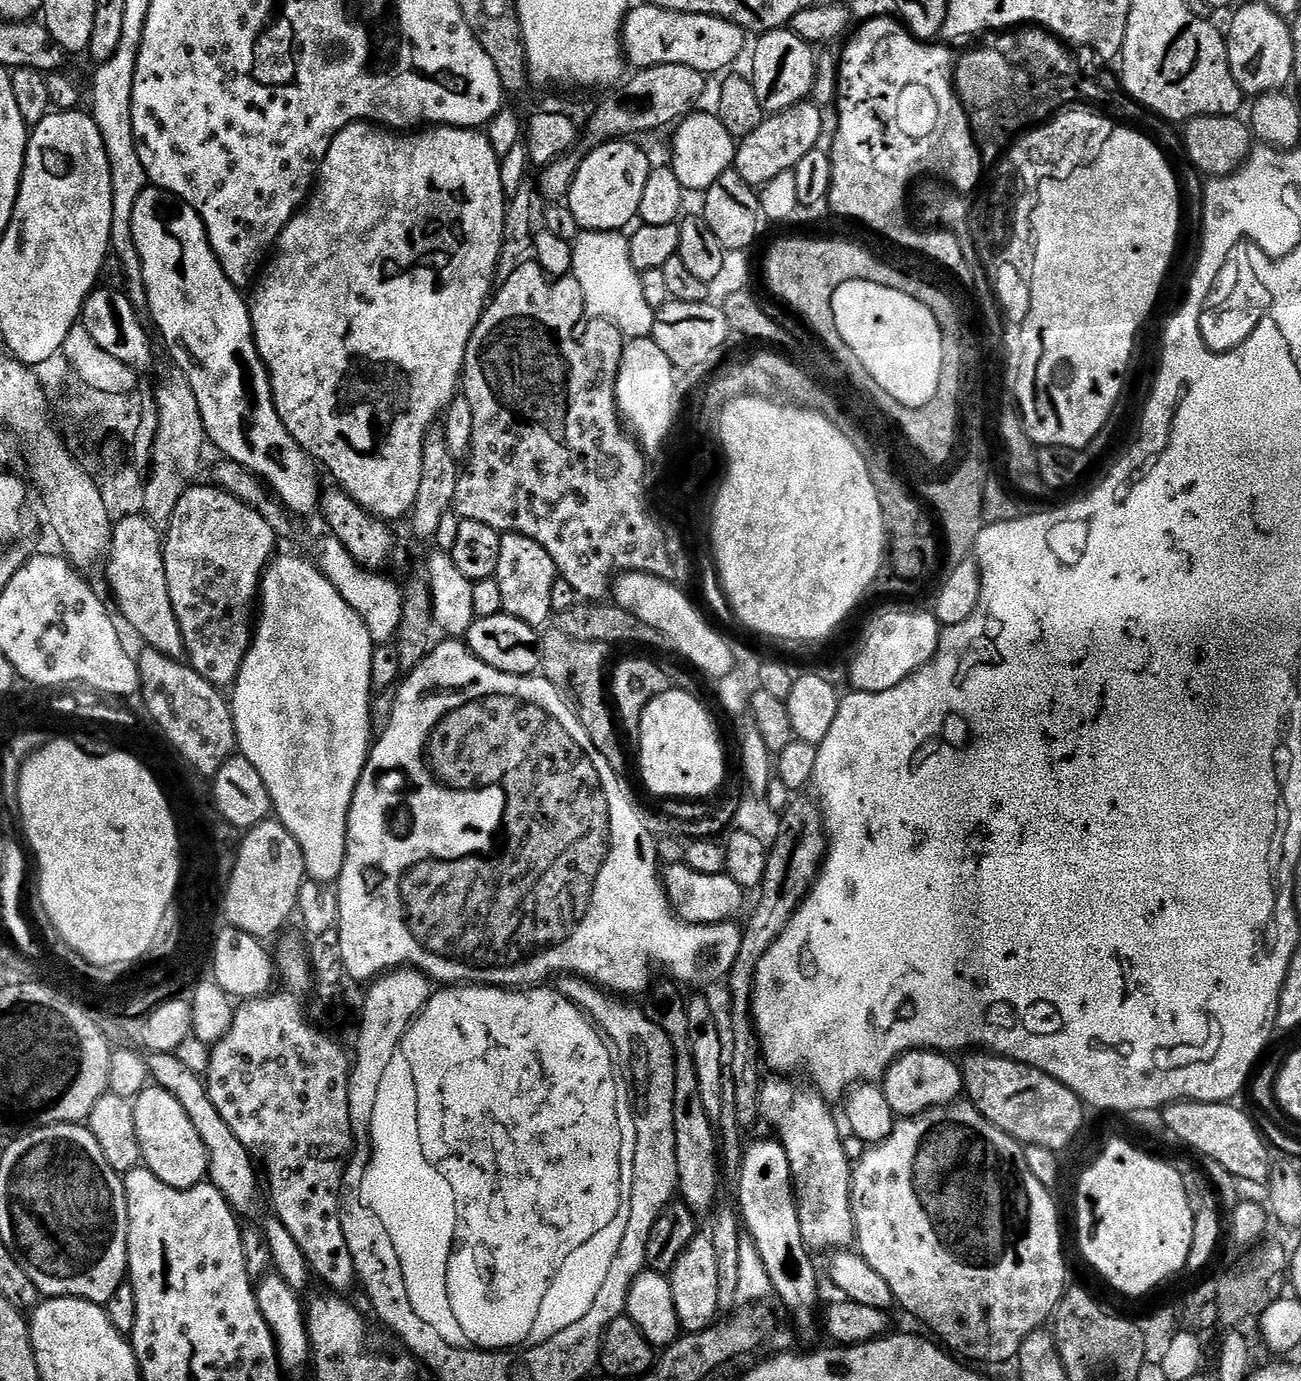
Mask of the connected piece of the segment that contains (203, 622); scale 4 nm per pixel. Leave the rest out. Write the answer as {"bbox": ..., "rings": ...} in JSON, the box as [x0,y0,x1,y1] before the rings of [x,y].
{"bbox":[163,490,278,686],"rings":[[[189,490],[182,494],[178,506],[174,506],[174,514],[170,522],[166,525],[166,531],[163,533],[164,541],[164,565],[166,566],[166,586],[170,590],[170,602],[174,606],[174,614],[180,620],[180,629],[182,638],[186,645],[186,660],[191,667],[196,669],[199,676],[205,676],[211,684],[217,686],[235,685],[236,674],[244,661],[244,653],[252,645],[254,635],[254,600],[252,596],[259,597],[262,592],[262,573],[269,567],[270,557],[277,551],[278,539],[275,533],[269,531],[266,519],[255,515],[253,510],[247,507],[243,501],[230,498],[229,494],[221,490],[210,490],[212,492],[195,492]]]}

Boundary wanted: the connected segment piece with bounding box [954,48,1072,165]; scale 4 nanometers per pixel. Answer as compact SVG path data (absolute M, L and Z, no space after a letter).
M976 48L954 64L954 87L960 104L968 115L968 124L972 128L972 136L976 139L976 149L980 152L981 161L985 165L995 165L1008 151L1010 145L1021 134L1027 133L1033 126L1039 126L1052 120L1067 105L1072 92L1068 88L1059 88L1059 83L1049 82L1039 75L1027 72L1016 63L1015 59L1003 56L996 48Z

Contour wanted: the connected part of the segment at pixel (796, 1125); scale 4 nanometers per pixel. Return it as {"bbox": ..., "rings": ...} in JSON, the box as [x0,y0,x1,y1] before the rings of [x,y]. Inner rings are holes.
{"bbox":[760,1078,856,1250],"rings":[[[772,1078],[776,1080],[765,1079],[761,1086],[760,1092],[760,1114],[763,1123],[768,1123],[773,1128],[775,1139],[779,1140],[780,1145],[786,1150],[786,1158],[790,1162],[790,1170],[792,1171],[792,1187],[796,1194],[796,1209],[798,1210],[798,1226],[802,1230],[802,1238],[808,1244],[809,1249],[828,1248],[827,1250],[848,1250],[856,1243],[856,1223],[854,1222],[854,1214],[852,1213],[852,1170],[853,1161],[849,1160],[847,1153],[843,1149],[845,1137],[840,1134],[840,1128],[836,1125],[836,1116],[832,1113],[833,1105],[825,1100],[815,1086],[811,1083],[803,1082],[799,1084],[796,1078]]]}

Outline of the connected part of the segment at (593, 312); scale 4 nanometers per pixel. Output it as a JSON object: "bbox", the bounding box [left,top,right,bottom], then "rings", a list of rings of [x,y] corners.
{"bbox":[571,231,656,340],"rings":[[[581,231],[572,244],[571,275],[576,277],[578,286],[582,286],[584,311],[589,317],[618,326],[620,333],[628,340],[651,337],[656,313],[642,294],[640,273],[634,262],[630,262],[628,236],[623,231]]]}

